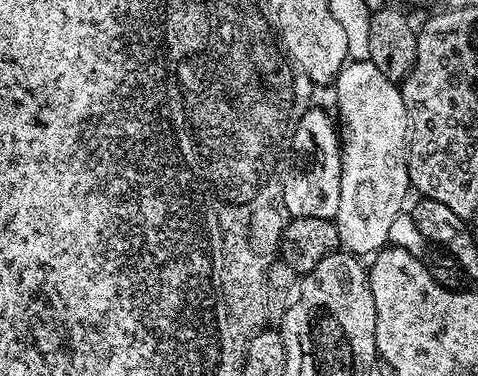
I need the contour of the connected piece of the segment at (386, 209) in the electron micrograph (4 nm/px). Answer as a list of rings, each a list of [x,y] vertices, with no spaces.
[[[348,61],[334,80],[336,103],[340,106],[338,131],[342,136],[340,149],[340,200],[334,220],[340,238],[340,247],[349,255],[375,256],[388,243],[390,225],[394,217],[405,210],[404,198],[410,192],[408,182],[408,110],[402,101],[397,84],[391,83],[372,63]]]

